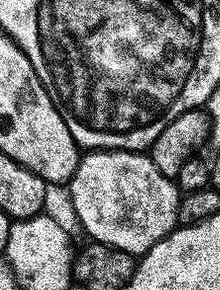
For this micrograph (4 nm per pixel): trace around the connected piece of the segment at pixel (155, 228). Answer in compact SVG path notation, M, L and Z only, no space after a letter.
M93 149L82 154L81 163L67 184L73 198L73 211L81 222L88 238L95 243L106 243L115 249L123 249L129 255L146 255L163 237L167 237L178 226L177 210L181 207L182 192L172 178L164 176L156 168L148 154L140 151L111 151Z

